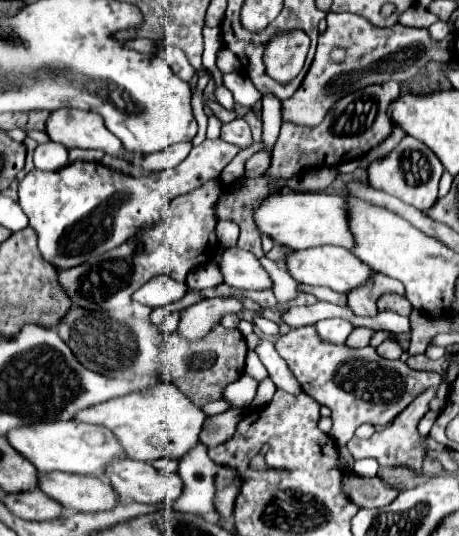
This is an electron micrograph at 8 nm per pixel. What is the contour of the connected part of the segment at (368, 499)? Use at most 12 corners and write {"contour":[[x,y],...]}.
{"contour":[[381,478],[345,480],[361,508],[391,504],[397,496]]}

